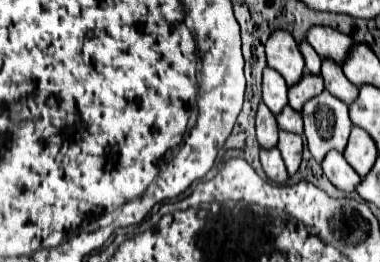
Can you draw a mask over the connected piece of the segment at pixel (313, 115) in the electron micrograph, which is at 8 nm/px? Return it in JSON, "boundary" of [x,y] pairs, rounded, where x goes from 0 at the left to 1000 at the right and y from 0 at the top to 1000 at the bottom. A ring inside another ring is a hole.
{"boundary":[[[847,351],[826,382],[805,389],[795,450],[816,588],[837,626],[847,626],[868,573],[905,580],[926,466],[916,443],[916,405],[900,397],[900,382],[868,366],[868,351]]]}

